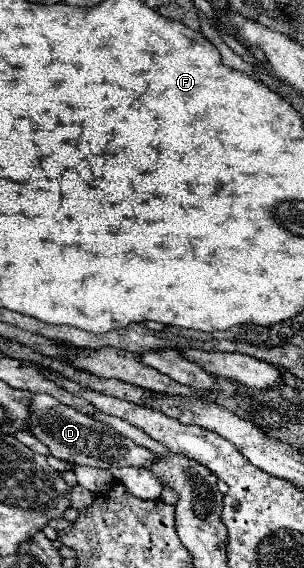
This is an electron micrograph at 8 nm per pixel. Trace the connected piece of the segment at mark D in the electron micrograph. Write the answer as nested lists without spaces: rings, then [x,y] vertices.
[[[47,394],[33,396],[31,416],[29,416],[29,432],[33,436],[37,436],[51,450],[51,454],[55,458],[61,458],[65,462],[73,462],[77,466],[107,470],[109,466],[147,468],[157,462],[157,456],[153,452],[149,452],[147,448],[121,436],[117,430],[109,428],[107,424],[103,424],[87,414],[81,414],[71,406],[57,402],[55,398],[51,398]]]

